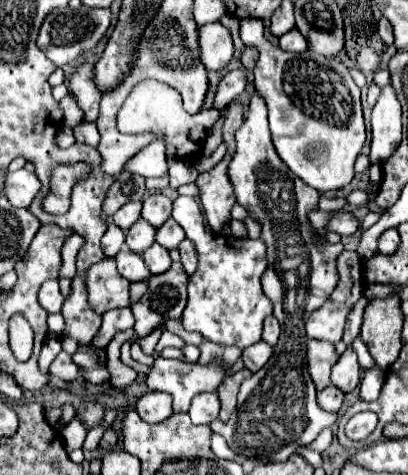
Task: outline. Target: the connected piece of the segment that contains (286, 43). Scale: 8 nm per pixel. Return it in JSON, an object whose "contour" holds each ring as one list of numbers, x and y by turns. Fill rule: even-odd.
{"contour":[[292,29,292,31,288,31,286,35,282,35,280,37,280,47,284,49,284,51,292,51,292,53,302,53,302,51,306,51,306,39,302,37,302,33,298,31,298,29]]}

